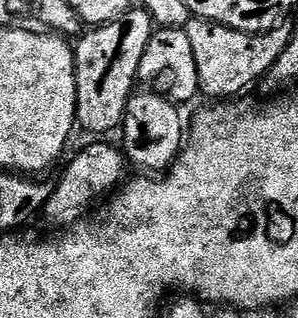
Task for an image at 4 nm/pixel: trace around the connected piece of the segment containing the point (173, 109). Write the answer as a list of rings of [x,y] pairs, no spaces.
[[[149,88],[135,89],[126,105],[126,114],[122,118],[120,135],[121,149],[129,165],[138,172],[165,172],[177,162],[184,145],[184,122],[177,105],[162,94]]]

